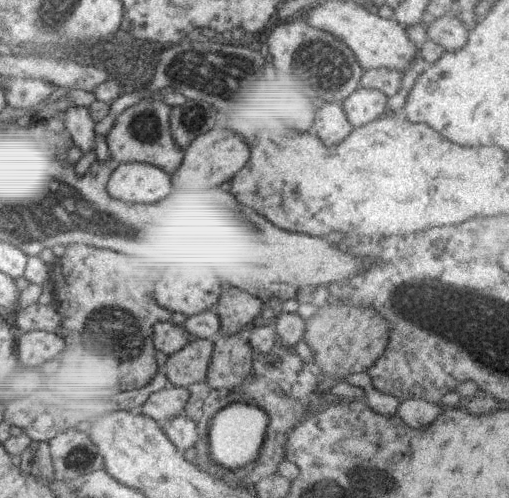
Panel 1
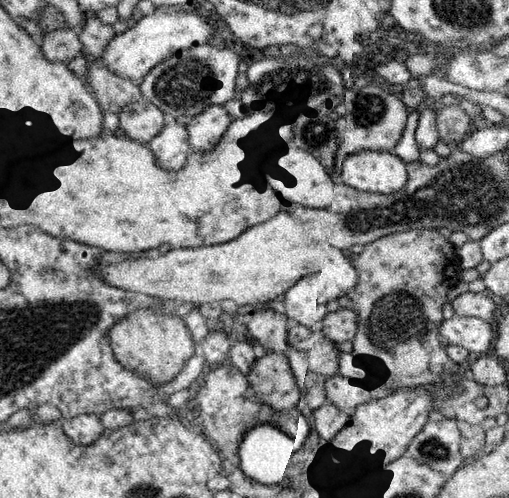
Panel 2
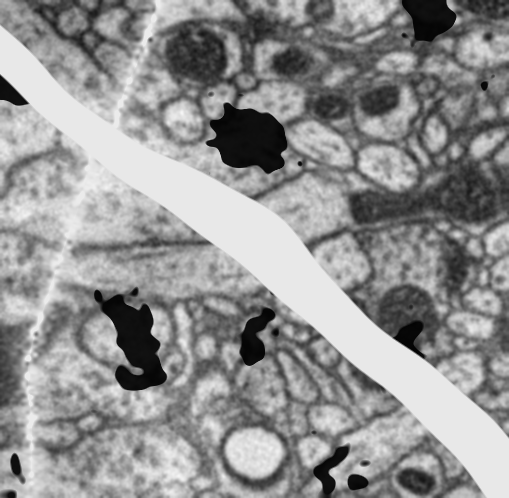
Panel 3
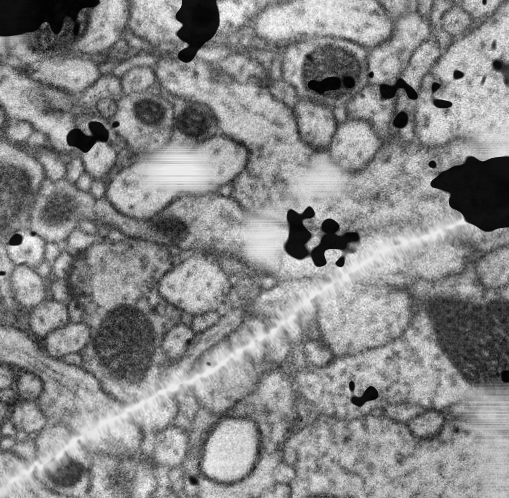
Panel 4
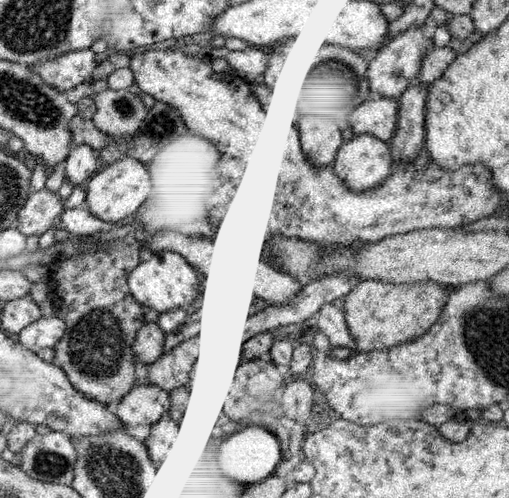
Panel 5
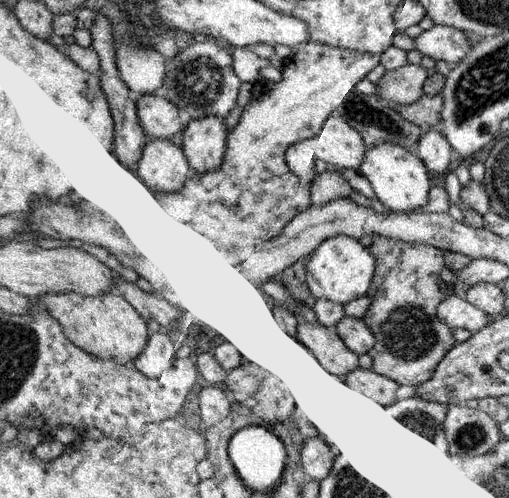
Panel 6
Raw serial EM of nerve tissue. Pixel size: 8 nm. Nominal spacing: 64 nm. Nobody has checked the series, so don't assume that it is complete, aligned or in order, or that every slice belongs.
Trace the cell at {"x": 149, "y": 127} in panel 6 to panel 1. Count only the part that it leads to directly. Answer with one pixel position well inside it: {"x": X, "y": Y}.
{"x": 363, "y": 106}

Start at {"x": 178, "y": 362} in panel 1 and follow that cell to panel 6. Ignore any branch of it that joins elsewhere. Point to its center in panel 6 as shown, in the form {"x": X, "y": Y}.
{"x": 337, "y": 359}

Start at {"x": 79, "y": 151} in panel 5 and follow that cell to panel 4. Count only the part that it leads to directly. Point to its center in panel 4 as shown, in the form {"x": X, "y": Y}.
{"x": 98, "y": 157}

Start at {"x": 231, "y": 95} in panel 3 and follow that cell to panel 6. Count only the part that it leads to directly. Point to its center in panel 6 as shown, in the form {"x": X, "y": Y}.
{"x": 205, "y": 141}

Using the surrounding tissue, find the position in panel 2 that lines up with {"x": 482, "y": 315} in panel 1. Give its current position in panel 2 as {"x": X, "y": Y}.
{"x": 23, "y": 329}

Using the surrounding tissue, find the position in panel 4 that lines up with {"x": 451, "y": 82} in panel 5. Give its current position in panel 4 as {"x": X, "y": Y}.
{"x": 442, "y": 72}

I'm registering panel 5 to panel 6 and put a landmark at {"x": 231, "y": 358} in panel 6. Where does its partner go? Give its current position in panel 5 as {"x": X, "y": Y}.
{"x": 280, "y": 357}

